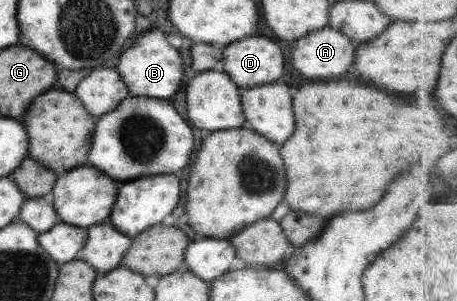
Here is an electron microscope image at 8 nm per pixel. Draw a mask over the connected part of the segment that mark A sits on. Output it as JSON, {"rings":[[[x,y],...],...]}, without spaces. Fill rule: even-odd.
{"rings":[[[319,29],[291,45],[291,67],[303,77],[350,75],[355,43],[332,29]]]}

